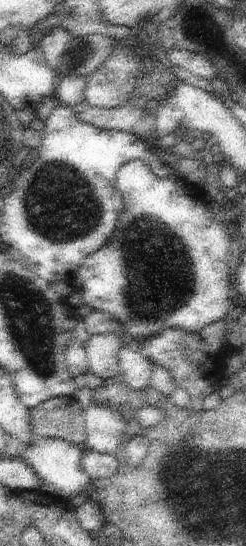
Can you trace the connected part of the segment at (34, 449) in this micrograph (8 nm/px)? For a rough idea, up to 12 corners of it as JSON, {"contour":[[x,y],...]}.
{"contour":[[33,436],[23,458],[55,496],[89,494],[85,448]]}

